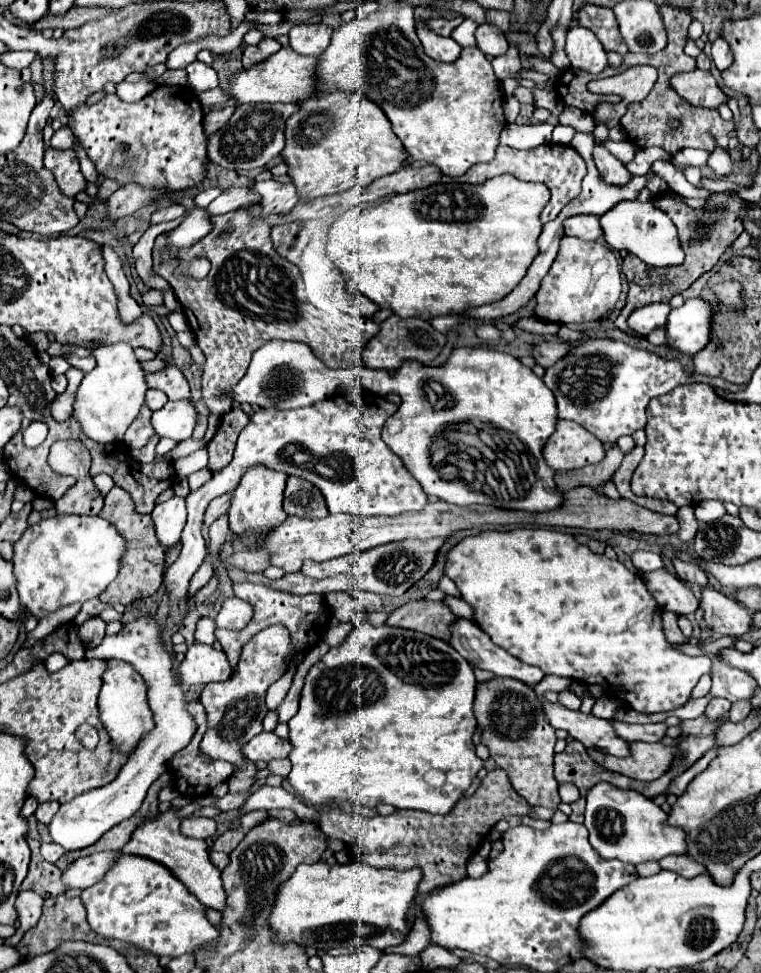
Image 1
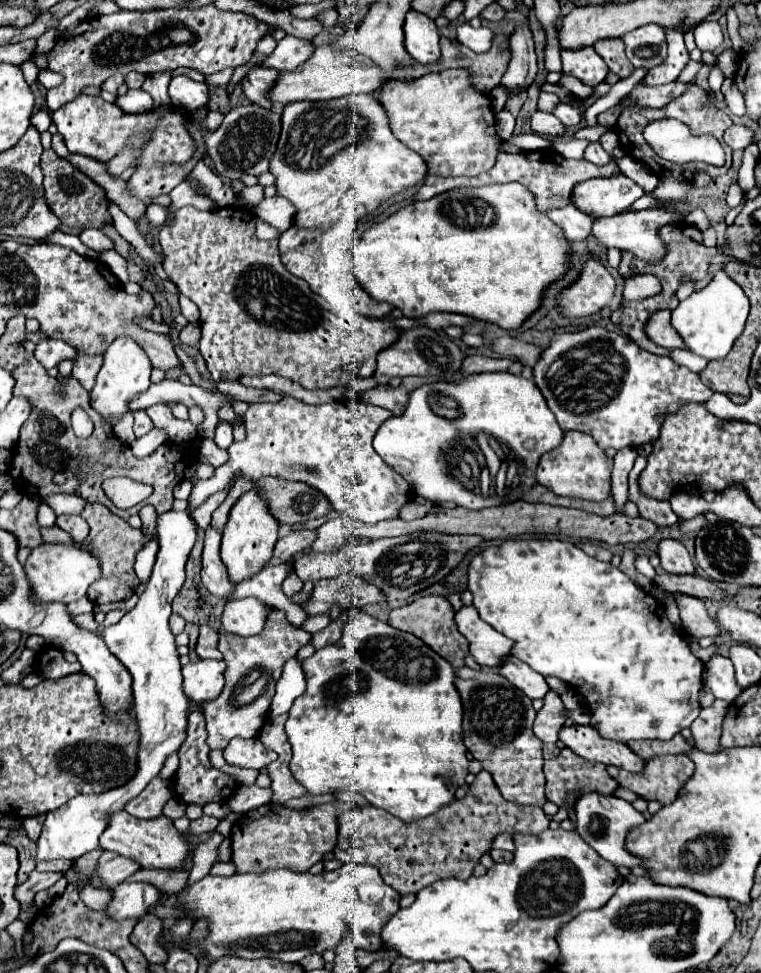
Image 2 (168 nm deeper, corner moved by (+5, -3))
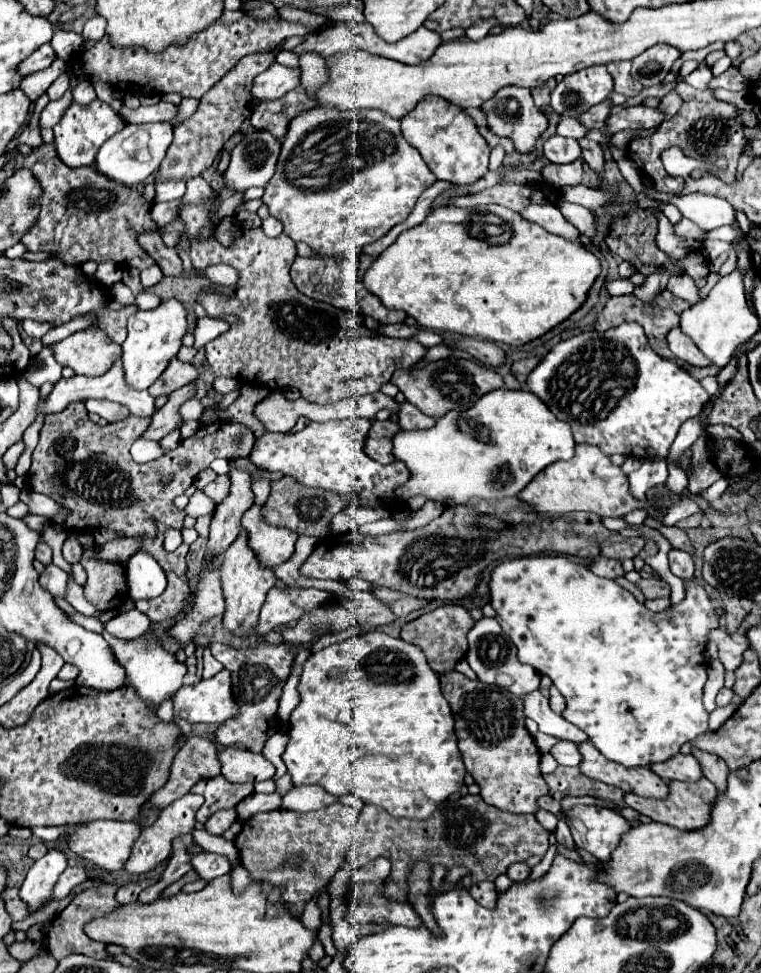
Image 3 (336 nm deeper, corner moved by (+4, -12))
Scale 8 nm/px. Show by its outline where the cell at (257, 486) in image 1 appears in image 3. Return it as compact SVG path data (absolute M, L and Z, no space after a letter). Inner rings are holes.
M243 533L237 537L237 541L225 551L223 561L223 593L227 601L227 611L223 615L223 625L227 631L231 631L237 637L249 637L255 635L255 627L259 621L259 611L265 603L267 591L275 585L275 575L269 569L259 569L259 561L255 561L255 553L247 549L247 537Z

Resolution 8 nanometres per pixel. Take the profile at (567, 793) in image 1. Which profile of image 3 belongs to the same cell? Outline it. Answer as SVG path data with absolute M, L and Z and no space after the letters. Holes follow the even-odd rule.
M537 809L533 815L535 815L535 819L537 819L547 831L555 831L555 827L557 827L557 817L555 817L553 813L549 813L549 811L545 811L545 809Z

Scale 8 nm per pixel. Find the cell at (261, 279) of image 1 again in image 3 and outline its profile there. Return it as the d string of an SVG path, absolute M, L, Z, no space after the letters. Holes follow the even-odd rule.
M209 203L183 205L179 217L187 225L185 233L189 235L189 241L191 241L193 265L195 263L227 263L241 271L241 279L237 281L237 285L233 285L231 297L223 297L219 293L209 291L209 293L203 293L199 299L199 303L207 309L209 315L233 313L241 319L241 323L231 325L231 329L227 333L219 335L217 339L213 339L205 345L207 361L217 377L225 375L225 377L233 377L241 383L263 383L269 389L295 387L301 391L303 399L317 403L317 405L327 405L327 403L335 403L341 399L375 393L381 389L381 385L389 383L393 371L409 369L425 357L427 349L421 343L415 343L413 339L383 337L383 335L359 325L345 311L335 309L333 305L327 305L327 303L313 301L313 299L305 297L303 293L299 293L289 275L291 263L297 257L297 249L295 249L295 241L291 241L287 235L279 235L279 237L271 239L261 229L251 229L251 231L241 229L241 231L237 231L237 239L235 239L233 247L223 247L215 237L211 237L207 241L199 241L197 233L209 223L209 207Z

